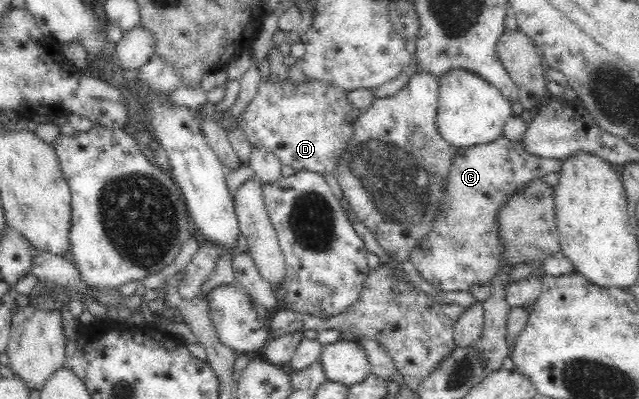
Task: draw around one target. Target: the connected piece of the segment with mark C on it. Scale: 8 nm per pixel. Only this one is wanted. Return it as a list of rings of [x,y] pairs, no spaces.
[[[505,136],[498,137],[491,143],[455,151],[442,189],[444,199],[440,201],[436,209],[428,234],[412,247],[408,257],[419,272],[419,277],[431,283],[433,287],[437,287],[441,292],[469,292],[474,285],[489,284],[495,277],[501,257],[503,257],[503,244],[497,234],[499,209],[507,203],[511,195],[515,195],[515,191],[525,189],[533,179],[557,172],[559,168],[560,160],[531,154],[525,150],[523,142],[511,141]]]

